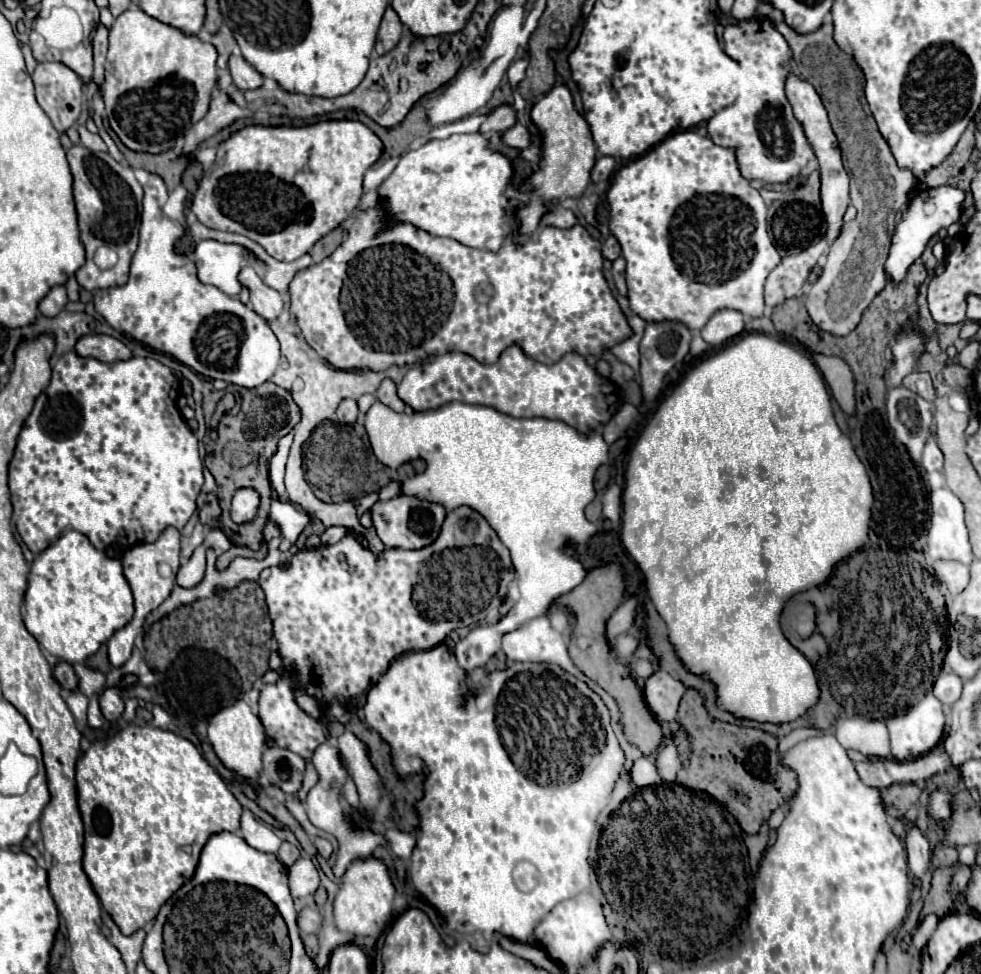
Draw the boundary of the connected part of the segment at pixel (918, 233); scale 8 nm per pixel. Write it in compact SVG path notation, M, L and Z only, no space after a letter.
M941 185L935 189L925 189L925 191L917 191L913 193L909 207L903 211L895 235L893 235L893 245L885 263L885 269L889 273L889 277L893 281L901 281L909 269L909 265L913 265L919 255L923 253L927 241L941 229L941 227L949 227L951 223L955 223L961 215L961 203L965 199L965 193L961 189L949 187L949 185Z

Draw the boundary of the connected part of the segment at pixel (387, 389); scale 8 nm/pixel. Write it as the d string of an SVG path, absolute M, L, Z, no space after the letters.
M385 379L381 383L381 387L377 389L377 399L381 403L385 403L387 407L391 407L393 411L403 411L405 409L405 403L397 397L397 391L395 391L395 383L391 379Z

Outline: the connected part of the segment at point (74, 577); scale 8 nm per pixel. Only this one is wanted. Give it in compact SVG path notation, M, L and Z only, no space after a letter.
M75 529L61 531L57 539L35 557L23 605L27 631L51 655L69 663L87 661L133 617L133 593L123 575L121 561L109 559Z

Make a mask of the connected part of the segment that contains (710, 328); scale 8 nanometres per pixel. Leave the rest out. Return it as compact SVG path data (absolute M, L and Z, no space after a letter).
M721 309L701 329L701 337L707 343L711 341L709 345L719 347L719 345L723 345L723 341L739 335L741 331L743 331L743 315L733 309Z

